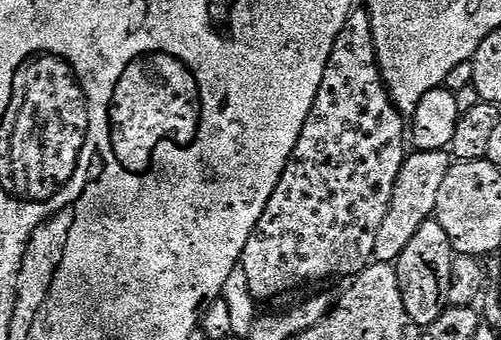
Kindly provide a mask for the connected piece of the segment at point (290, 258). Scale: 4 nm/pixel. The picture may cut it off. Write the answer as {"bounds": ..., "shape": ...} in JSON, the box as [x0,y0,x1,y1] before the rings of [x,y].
{"bounds":[241,108,401,302],"shape":[[[312,108],[303,127],[303,133],[299,136],[299,141],[295,143],[291,159],[287,161],[287,169],[283,171],[283,177],[279,179],[279,185],[273,190],[273,194],[243,251],[241,267],[249,280],[249,290],[256,301],[263,302],[270,296],[279,296],[282,292],[293,291],[294,288],[311,288],[314,284],[321,283],[322,280],[339,280],[342,276],[354,278],[360,272],[364,272],[368,264],[372,263],[375,255],[377,234],[381,230],[381,222],[385,222],[385,214],[389,214],[389,206],[393,198],[395,183],[401,174],[401,166],[399,156],[391,156],[391,164],[387,164],[387,168],[383,168],[383,164],[331,164],[331,132],[319,132],[319,108]]]}

